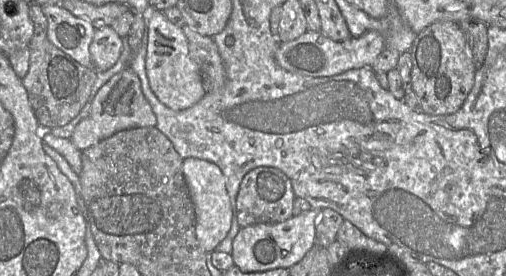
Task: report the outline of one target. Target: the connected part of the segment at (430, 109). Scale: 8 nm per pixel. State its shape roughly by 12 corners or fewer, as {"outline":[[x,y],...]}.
{"outline":[[430,24],[409,53],[432,116],[459,111],[476,71],[459,25]]}

